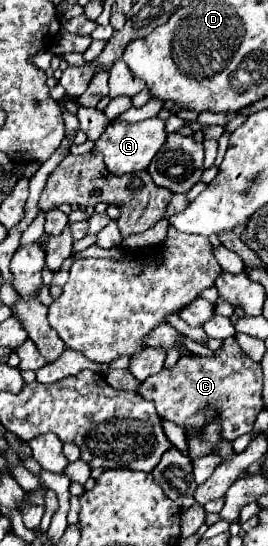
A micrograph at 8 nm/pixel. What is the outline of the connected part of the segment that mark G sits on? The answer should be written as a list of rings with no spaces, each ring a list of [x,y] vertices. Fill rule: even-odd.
[[[147,118],[143,122],[111,122],[103,136],[95,142],[95,148],[99,152],[103,152],[105,156],[105,166],[111,174],[115,176],[123,176],[123,174],[131,174],[131,172],[139,172],[145,170],[149,166],[149,162],[153,160],[153,156],[159,152],[159,148],[165,144],[167,140],[167,132],[165,132],[165,120],[161,118]]]

